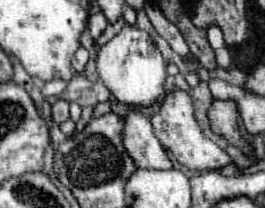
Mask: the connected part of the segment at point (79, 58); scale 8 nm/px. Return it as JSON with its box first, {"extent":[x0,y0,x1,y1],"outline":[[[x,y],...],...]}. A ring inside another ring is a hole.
{"extent":[71,47,89,73],"outline":[[[79,47],[79,49],[75,51],[75,55],[73,55],[71,65],[73,65],[73,69],[75,69],[75,71],[79,71],[79,73],[81,73],[81,71],[85,69],[87,61],[89,61],[89,51],[87,51],[85,47]]]}

